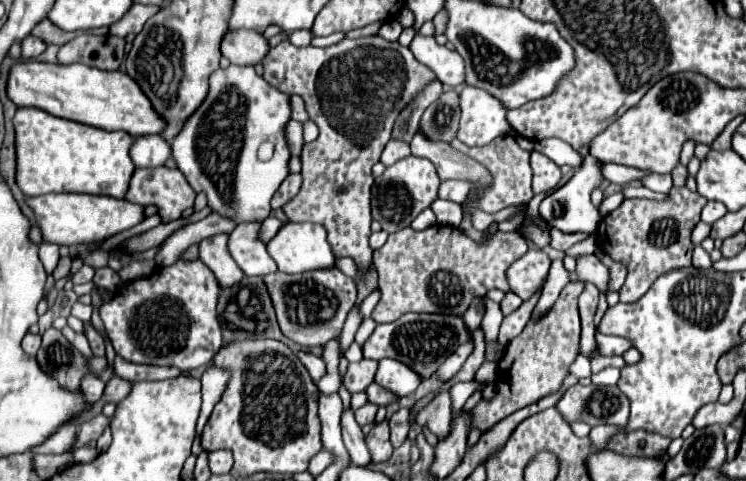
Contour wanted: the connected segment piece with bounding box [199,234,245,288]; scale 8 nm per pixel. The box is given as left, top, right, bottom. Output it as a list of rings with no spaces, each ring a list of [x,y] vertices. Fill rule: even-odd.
[[[227,234],[203,240],[199,244],[199,258],[211,268],[221,288],[231,288],[231,284],[237,284],[245,276],[227,250]]]

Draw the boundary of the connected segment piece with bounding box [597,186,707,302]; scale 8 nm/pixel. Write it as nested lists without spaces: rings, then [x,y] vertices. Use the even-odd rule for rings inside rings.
[[[673,186],[665,200],[623,200],[617,210],[601,220],[601,226],[597,230],[599,248],[613,260],[625,264],[629,270],[627,280],[619,290],[621,302],[637,302],[663,272],[691,266],[691,232],[699,222],[699,214],[705,202],[707,200],[697,192],[691,192],[685,186]]]

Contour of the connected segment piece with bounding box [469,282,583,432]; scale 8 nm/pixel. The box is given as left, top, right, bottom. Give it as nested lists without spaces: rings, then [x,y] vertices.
[[[571,282],[567,288],[563,288],[559,300],[549,310],[547,316],[539,318],[537,322],[529,322],[525,330],[507,344],[505,356],[499,362],[501,372],[499,372],[497,392],[491,400],[479,400],[479,404],[469,412],[471,428],[487,432],[487,428],[495,426],[499,420],[507,418],[519,408],[525,408],[537,402],[539,398],[559,390],[561,382],[569,374],[569,366],[579,356],[581,322],[579,322],[577,298],[581,292],[583,292],[583,282]]]

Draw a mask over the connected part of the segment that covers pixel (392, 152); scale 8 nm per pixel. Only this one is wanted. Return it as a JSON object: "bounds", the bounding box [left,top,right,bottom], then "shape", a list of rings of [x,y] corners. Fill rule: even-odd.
{"bounds":[381,142,411,166],"shape":[[[389,142],[389,144],[385,146],[383,154],[381,154],[381,162],[383,162],[385,166],[389,166],[391,162],[395,162],[395,160],[407,156],[407,154],[411,154],[411,152],[409,152],[409,144],[405,144],[405,142]]]}

